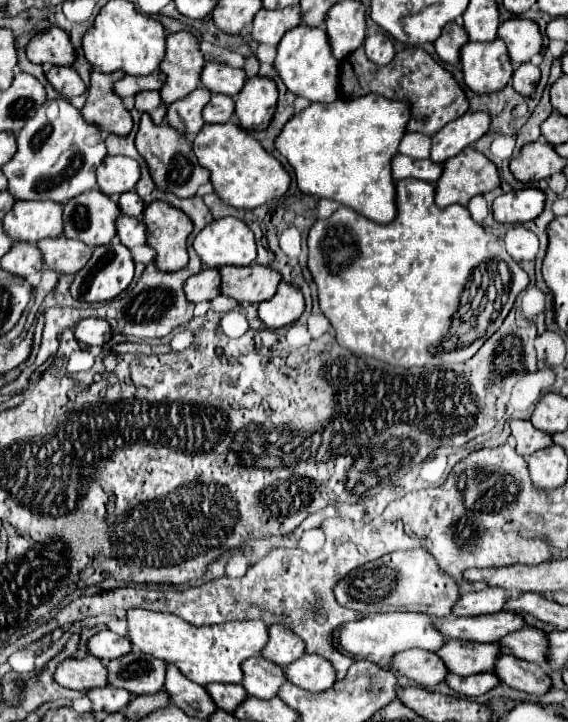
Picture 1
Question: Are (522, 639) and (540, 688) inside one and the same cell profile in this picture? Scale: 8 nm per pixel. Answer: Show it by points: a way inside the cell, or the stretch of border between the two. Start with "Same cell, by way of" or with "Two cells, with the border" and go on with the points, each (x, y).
Two cells, with the border (501, 652), (504, 655), (511, 655), (515, 658), (538, 664), (541, 668), (548, 669)

